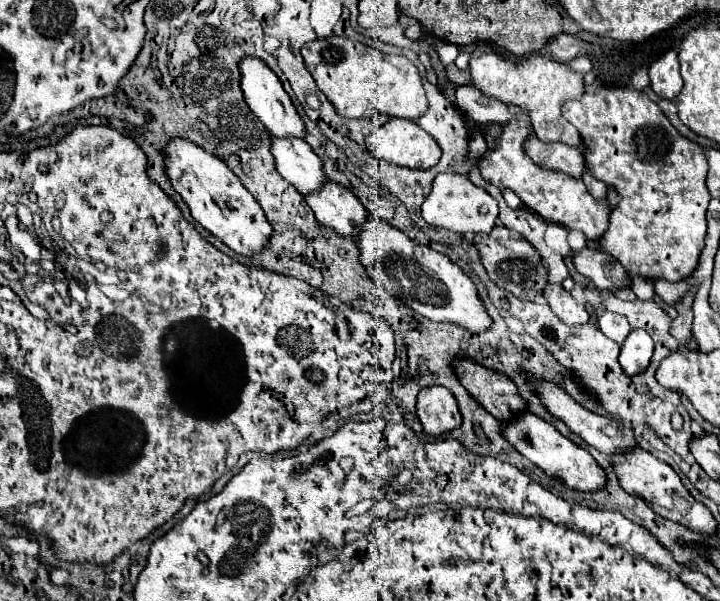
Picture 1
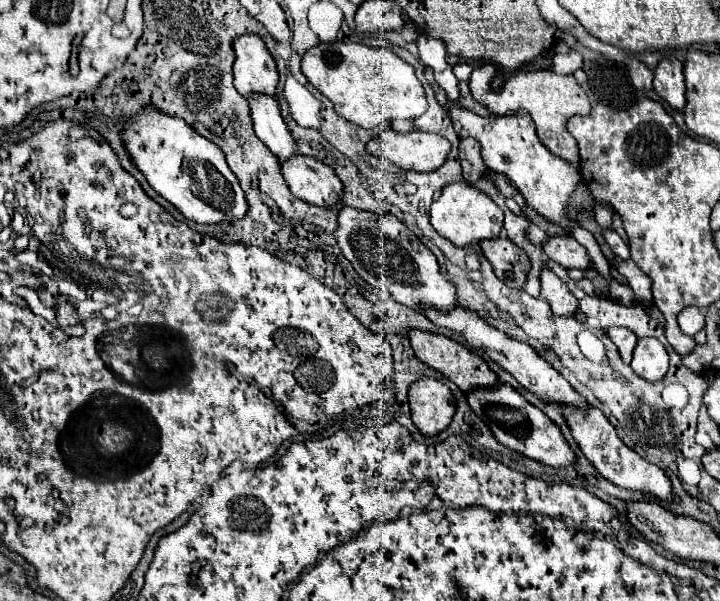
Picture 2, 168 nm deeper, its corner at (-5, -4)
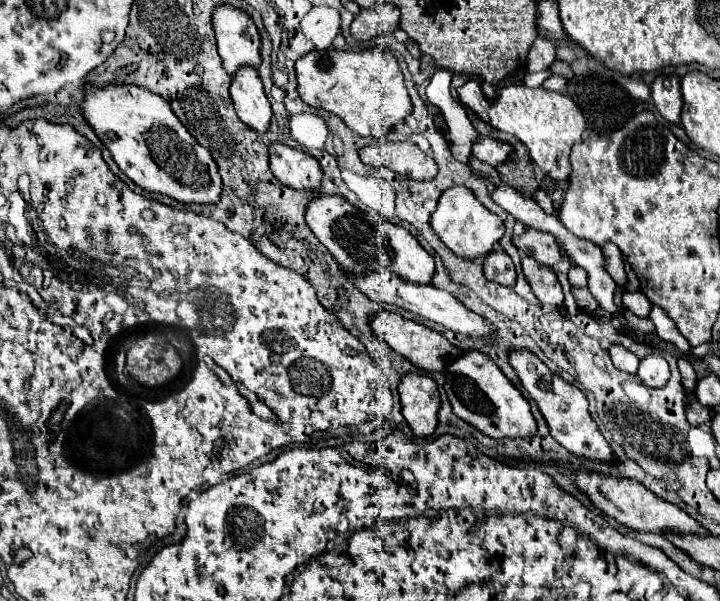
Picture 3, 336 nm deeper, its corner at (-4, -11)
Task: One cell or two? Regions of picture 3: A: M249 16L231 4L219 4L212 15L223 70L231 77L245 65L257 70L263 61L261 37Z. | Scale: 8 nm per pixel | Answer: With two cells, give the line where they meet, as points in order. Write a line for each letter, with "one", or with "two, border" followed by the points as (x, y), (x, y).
A: one

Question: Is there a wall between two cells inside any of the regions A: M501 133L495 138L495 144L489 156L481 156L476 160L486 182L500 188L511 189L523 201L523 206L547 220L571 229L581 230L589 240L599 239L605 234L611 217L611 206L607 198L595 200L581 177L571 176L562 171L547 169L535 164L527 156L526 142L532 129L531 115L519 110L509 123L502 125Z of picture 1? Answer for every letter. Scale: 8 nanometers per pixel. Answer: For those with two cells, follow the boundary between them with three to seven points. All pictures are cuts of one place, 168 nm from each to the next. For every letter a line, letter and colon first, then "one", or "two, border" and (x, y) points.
A: one

